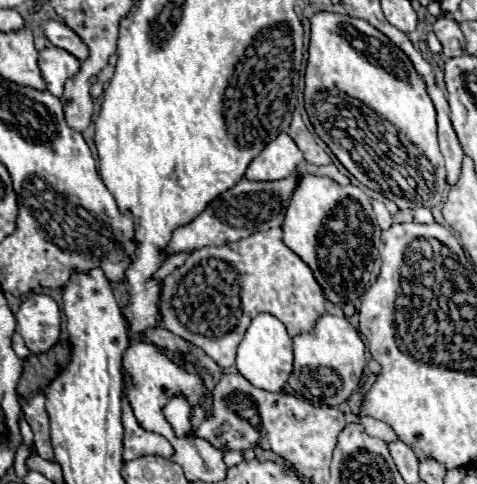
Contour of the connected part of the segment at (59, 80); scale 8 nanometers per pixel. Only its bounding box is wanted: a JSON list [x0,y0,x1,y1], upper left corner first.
[38,46,80,96]

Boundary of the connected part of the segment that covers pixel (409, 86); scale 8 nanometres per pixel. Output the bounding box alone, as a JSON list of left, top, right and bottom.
[304,12,442,208]

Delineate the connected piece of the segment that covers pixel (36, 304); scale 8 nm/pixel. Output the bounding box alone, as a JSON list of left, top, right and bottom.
[16,294,62,354]

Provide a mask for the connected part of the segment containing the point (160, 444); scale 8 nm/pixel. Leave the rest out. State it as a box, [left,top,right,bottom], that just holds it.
[122,376,174,462]

